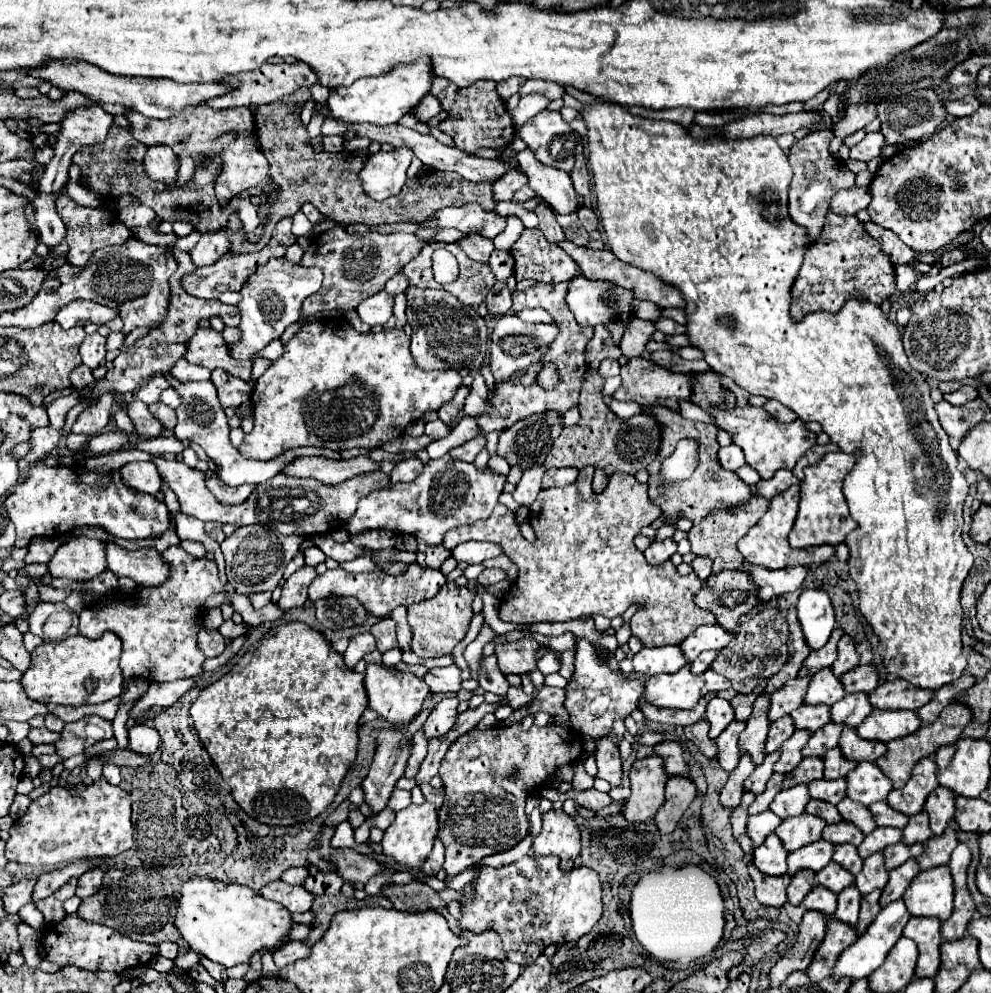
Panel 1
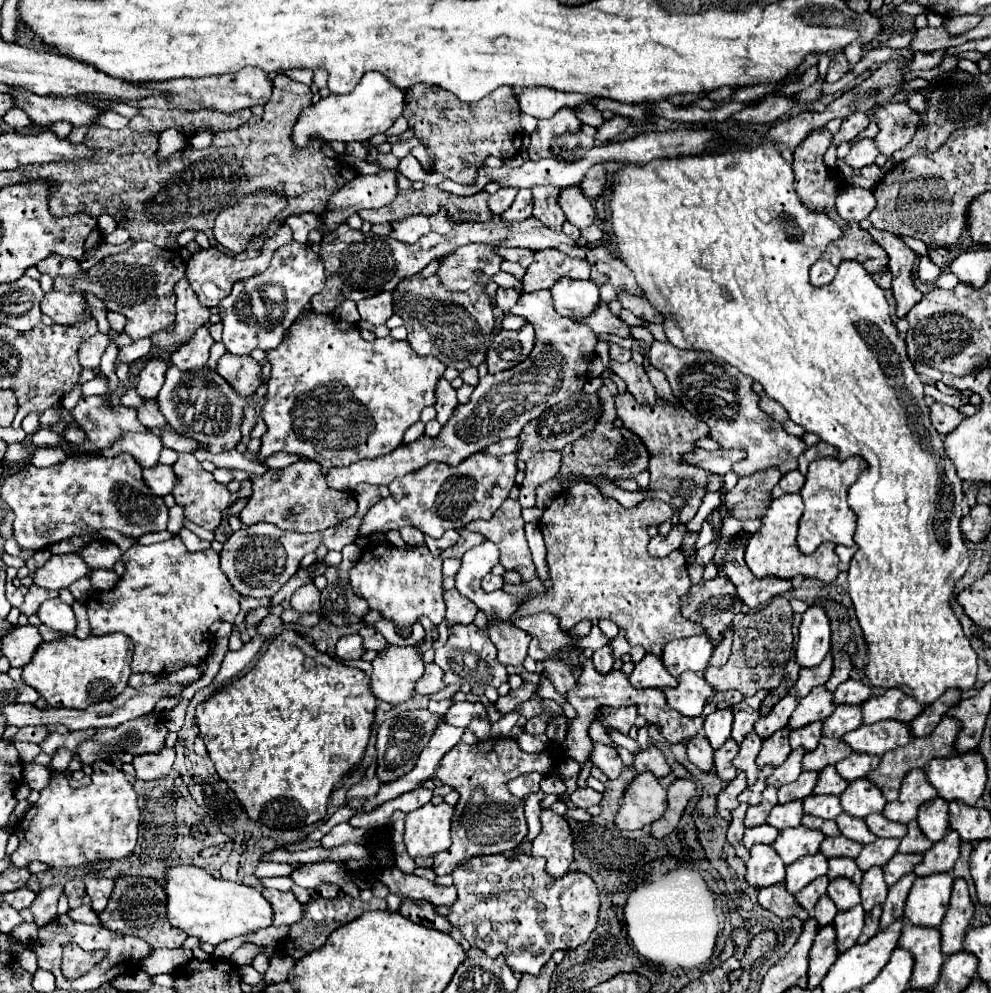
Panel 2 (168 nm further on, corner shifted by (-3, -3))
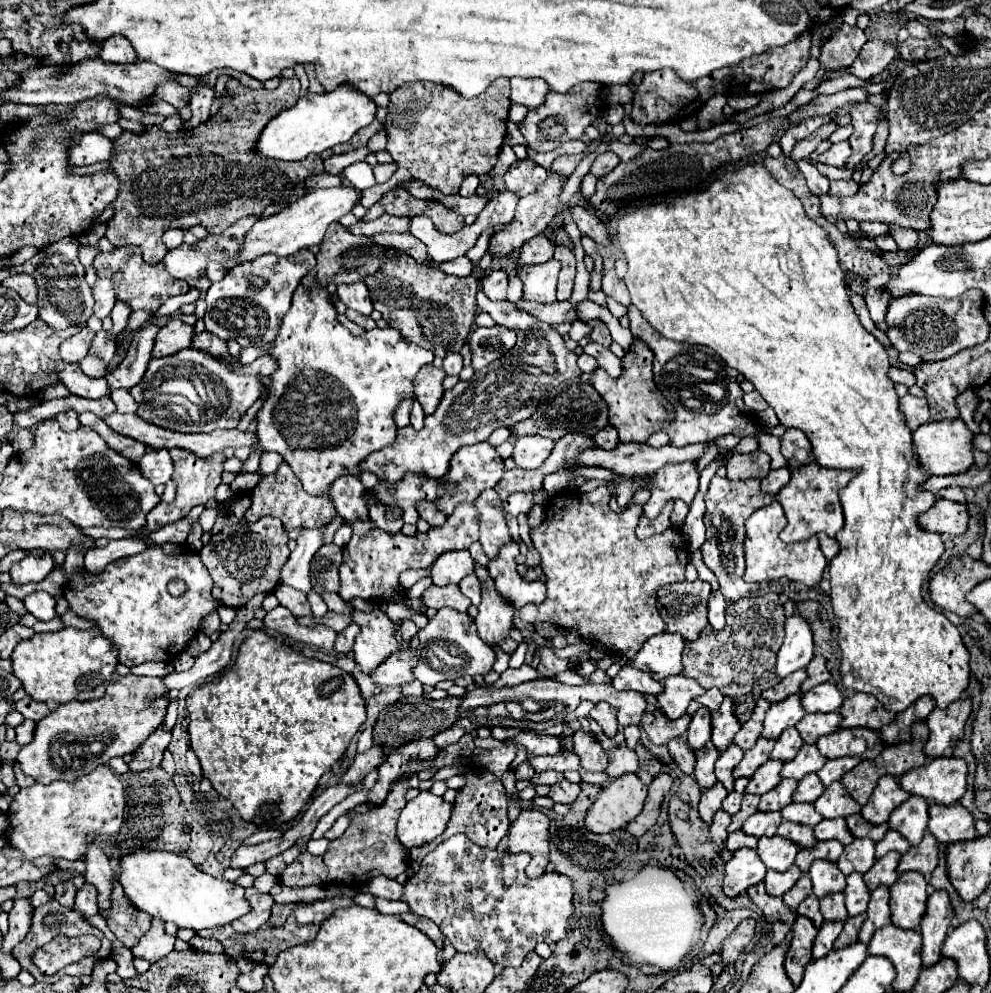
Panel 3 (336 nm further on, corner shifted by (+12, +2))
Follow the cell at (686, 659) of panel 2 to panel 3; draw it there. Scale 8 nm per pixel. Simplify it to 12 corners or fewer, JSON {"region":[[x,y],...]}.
{"region":[[676,633],[648,639],[630,667],[656,681],[682,673],[686,641]]}

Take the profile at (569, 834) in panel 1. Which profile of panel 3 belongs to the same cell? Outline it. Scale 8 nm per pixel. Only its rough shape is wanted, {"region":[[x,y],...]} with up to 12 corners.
{"region":[[526,809],[510,825],[510,853],[530,853],[528,877],[548,865],[550,819]]}

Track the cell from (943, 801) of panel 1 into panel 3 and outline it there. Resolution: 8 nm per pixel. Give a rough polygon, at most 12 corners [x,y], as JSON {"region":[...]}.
{"region":[[908,797],[888,819],[910,845],[920,843],[928,803]]}

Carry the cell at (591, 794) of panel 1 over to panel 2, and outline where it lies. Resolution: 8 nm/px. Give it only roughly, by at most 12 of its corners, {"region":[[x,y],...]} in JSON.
{"region":[[593,788],[575,790],[571,802],[577,808],[591,808],[603,800]]}

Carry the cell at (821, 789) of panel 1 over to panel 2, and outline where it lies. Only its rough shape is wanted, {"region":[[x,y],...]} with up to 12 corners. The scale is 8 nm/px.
{"region":[[819,794],[803,798],[805,814],[835,820],[839,798]]}

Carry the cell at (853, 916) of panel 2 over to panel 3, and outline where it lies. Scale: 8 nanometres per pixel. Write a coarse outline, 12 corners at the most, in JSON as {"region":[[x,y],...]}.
{"region":[[824,923],[814,939],[812,959],[832,949],[844,923]]}

